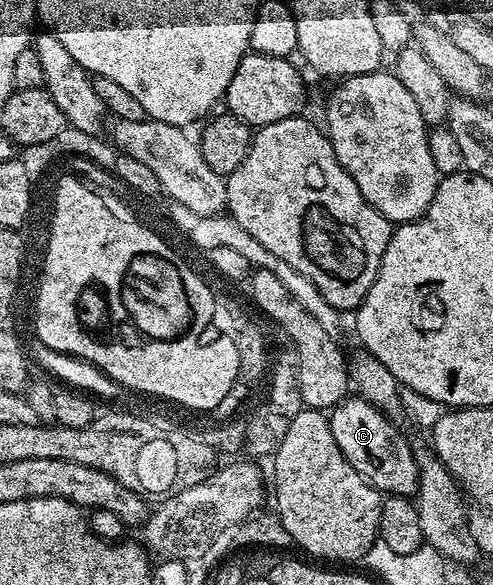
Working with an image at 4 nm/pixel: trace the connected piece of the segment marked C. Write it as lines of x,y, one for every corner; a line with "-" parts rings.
360,398
342,400
329,416
331,434
335,434
339,450
343,450
347,462
359,470
361,477
382,494
413,498
417,494
417,463
410,441
405,441
404,434
393,424
396,423
371,406
371,402

